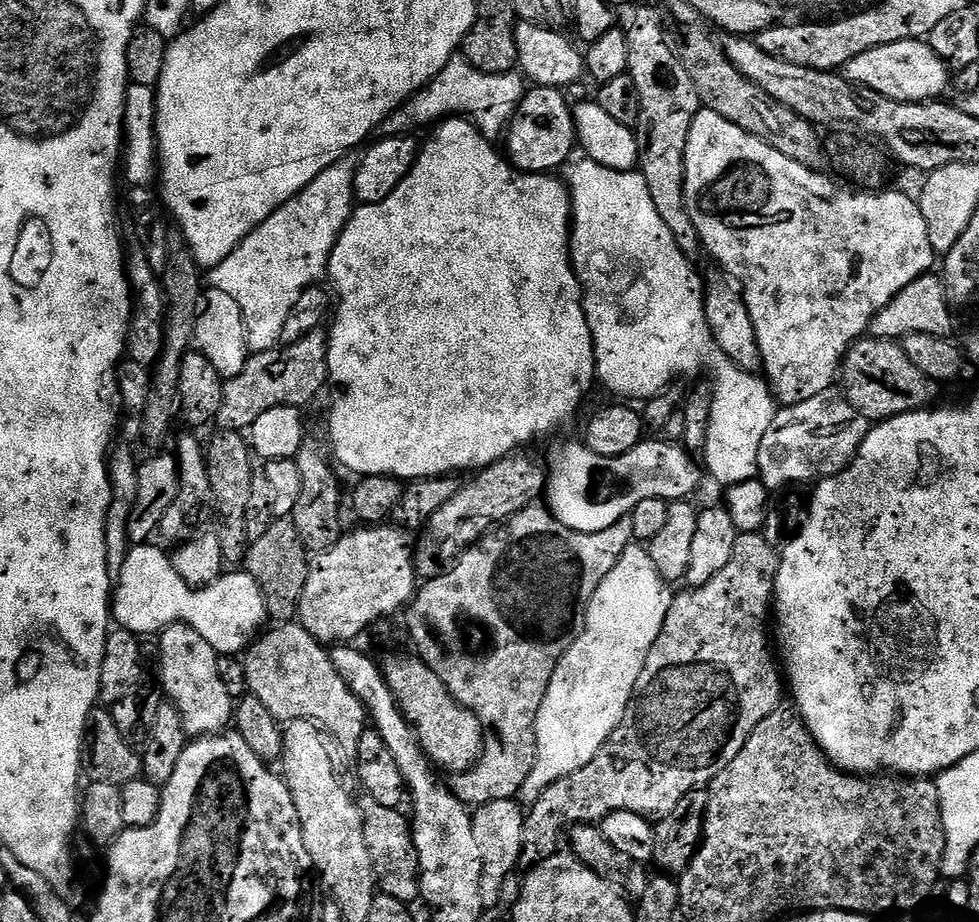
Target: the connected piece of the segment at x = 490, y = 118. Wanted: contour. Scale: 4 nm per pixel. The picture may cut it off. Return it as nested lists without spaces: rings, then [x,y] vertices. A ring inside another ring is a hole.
[[[453,58],[440,73],[420,92],[415,92],[401,108],[396,109],[382,125],[384,136],[402,136],[405,134],[416,134],[419,128],[425,130],[449,119],[467,118],[483,132],[486,139],[493,142],[499,141],[507,133],[508,125],[512,122],[512,116],[516,113],[516,108],[520,105],[520,99],[524,97],[526,91],[526,80],[519,71],[503,72],[502,74],[486,74],[478,70],[469,60],[463,58]]]

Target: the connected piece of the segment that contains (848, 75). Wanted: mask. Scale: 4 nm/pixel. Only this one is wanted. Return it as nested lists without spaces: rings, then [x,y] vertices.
[[[907,40],[906,42],[890,42],[890,46],[874,46],[874,50],[866,50],[866,54],[858,54],[858,58],[850,58],[842,70],[844,79],[856,85],[857,89],[869,88],[886,98],[894,98],[898,102],[922,104],[936,102],[944,91],[950,88],[950,69],[938,54],[924,40]]]

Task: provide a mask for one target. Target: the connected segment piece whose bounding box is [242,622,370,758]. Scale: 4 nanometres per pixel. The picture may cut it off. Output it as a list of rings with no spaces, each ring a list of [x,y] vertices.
[[[299,622],[282,624],[273,629],[273,632],[265,631],[243,653],[247,691],[256,696],[276,720],[313,720],[332,735],[343,755],[345,752],[348,758],[355,757],[358,742],[362,742],[362,734],[370,724],[363,702],[338,674],[329,649],[317,642]]]

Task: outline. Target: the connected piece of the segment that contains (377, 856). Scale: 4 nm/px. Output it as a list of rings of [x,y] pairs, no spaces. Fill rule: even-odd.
[[[368,806],[363,809],[366,846],[370,850],[372,868],[376,871],[379,891],[390,898],[415,901],[420,894],[420,863],[416,844],[412,841],[412,826],[407,815],[395,808]]]

